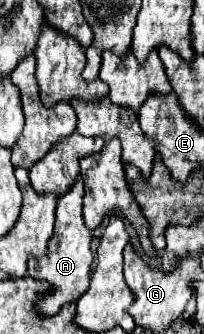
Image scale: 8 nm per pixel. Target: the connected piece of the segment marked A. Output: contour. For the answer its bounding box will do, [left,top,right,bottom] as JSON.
[27,177,93,315]

